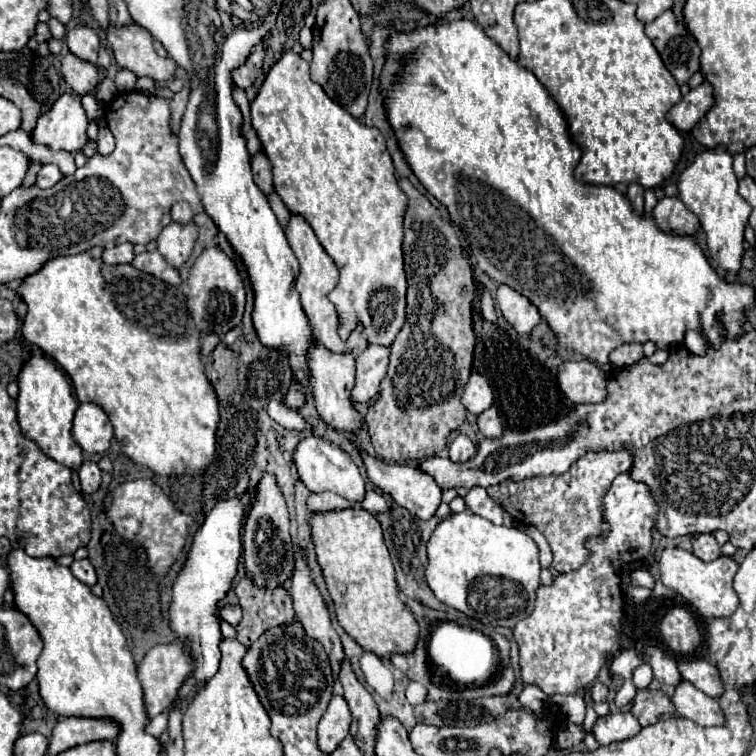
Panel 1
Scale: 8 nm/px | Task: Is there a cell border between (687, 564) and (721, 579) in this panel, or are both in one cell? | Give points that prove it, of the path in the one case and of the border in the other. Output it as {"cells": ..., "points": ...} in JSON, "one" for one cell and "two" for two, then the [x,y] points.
{"cells":"one","points":[[702,577]]}

